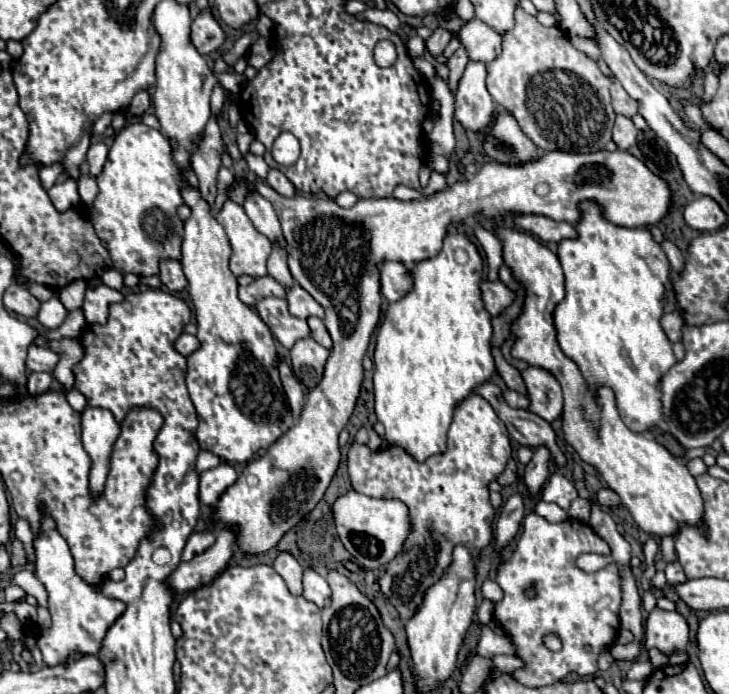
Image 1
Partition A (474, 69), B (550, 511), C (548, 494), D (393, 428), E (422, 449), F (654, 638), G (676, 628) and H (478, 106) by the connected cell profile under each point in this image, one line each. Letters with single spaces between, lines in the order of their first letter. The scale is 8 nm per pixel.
A H
B
C
D E
F G

